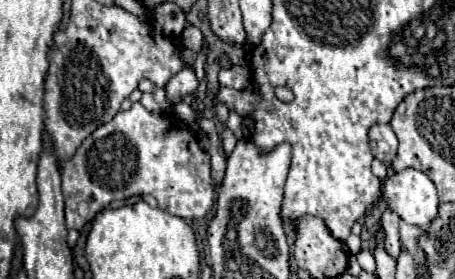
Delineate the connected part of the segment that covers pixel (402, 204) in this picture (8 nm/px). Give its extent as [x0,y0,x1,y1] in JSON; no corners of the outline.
[384,170,438,228]

